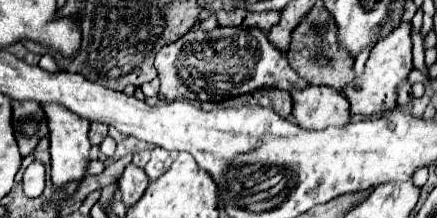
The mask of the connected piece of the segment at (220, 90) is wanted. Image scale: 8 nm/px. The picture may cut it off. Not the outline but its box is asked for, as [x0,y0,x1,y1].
[155,26,307,102]

